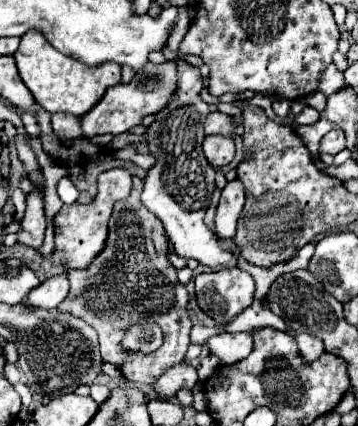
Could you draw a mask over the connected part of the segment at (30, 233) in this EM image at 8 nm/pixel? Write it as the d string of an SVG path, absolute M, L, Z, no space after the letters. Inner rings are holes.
M32 184L32 192L26 194L26 212L20 220L20 230L16 232L18 242L30 248L38 248L44 240L46 218L44 218L44 194Z

